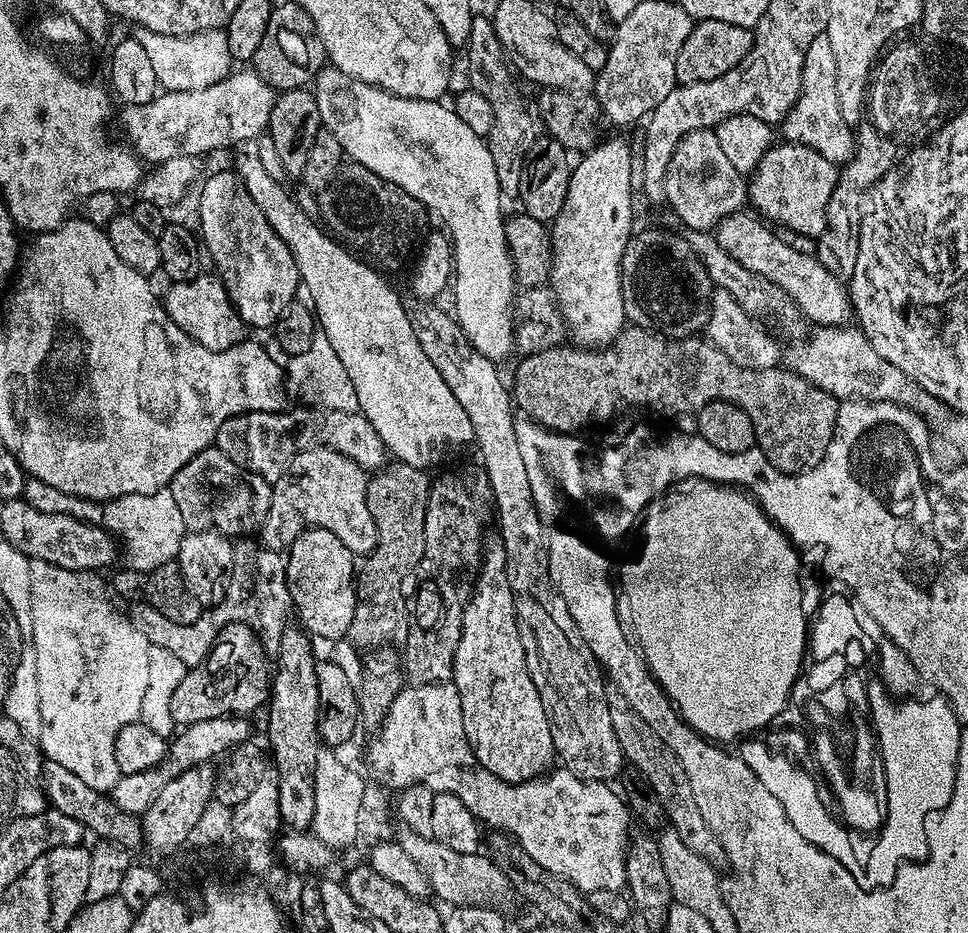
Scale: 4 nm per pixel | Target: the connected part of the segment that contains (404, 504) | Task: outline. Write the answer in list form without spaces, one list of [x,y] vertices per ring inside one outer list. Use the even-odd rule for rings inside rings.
[[[396,460],[385,463],[369,479],[366,486],[366,506],[370,506],[370,514],[376,523],[376,545],[374,550],[363,557],[354,581],[356,585],[356,609],[354,622],[350,622],[347,639],[352,640],[356,648],[384,648],[387,644],[403,645],[408,633],[410,601],[415,597],[418,587],[416,567],[424,560],[426,549],[426,502],[430,494],[432,480],[425,469],[410,466],[406,462]]]

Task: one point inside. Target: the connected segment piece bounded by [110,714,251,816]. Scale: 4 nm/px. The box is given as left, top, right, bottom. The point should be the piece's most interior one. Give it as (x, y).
(198, 743)

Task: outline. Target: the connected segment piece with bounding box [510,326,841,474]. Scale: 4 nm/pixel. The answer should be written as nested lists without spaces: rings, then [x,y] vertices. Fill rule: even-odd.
[[[626,326],[612,343],[605,344],[603,348],[561,346],[551,348],[550,350],[542,350],[538,354],[530,354],[523,357],[519,362],[521,364],[516,368],[516,381],[513,384],[511,381],[510,384],[510,392],[514,397],[515,407],[521,413],[524,413],[528,419],[536,424],[540,424],[541,427],[547,428],[551,432],[563,432],[566,435],[572,436],[580,436],[585,434],[584,432],[620,432],[619,434],[627,434],[632,431],[634,426],[639,425],[643,421],[640,420],[643,416],[684,416],[687,412],[695,414],[700,411],[702,406],[706,406],[710,402],[725,400],[742,410],[746,410],[746,414],[750,414],[750,422],[756,435],[756,447],[766,454],[766,458],[775,468],[789,474],[807,472],[808,469],[818,466],[818,462],[822,462],[822,458],[830,446],[830,438],[834,434],[834,426],[838,422],[838,410],[841,406],[841,401],[837,397],[831,396],[829,392],[814,386],[810,382],[806,382],[806,378],[799,376],[791,367],[777,366],[775,368],[767,368],[766,370],[743,368],[738,366],[738,362],[730,362],[730,358],[726,358],[726,354],[722,354],[722,350],[718,350],[718,346],[714,346],[711,340],[701,338],[696,334],[677,338],[675,336],[661,336],[651,332],[648,328]]]

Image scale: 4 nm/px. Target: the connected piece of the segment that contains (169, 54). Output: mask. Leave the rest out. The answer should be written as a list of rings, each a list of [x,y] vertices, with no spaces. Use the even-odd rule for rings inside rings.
[[[139,26],[133,27],[131,31],[131,39],[136,40],[149,55],[157,85],[165,91],[204,89],[224,80],[233,69],[234,61],[223,28],[202,30],[186,36],[157,34]]]

